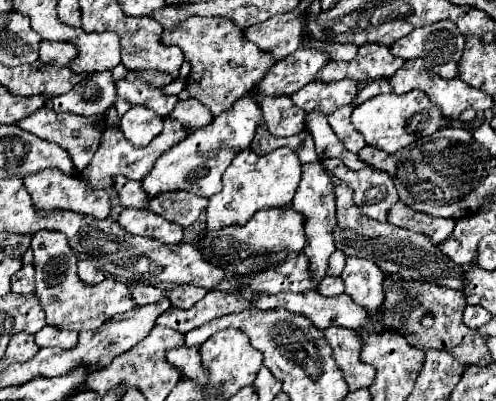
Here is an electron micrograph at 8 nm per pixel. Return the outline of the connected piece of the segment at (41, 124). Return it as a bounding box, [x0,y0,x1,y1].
[18,106,106,172]

